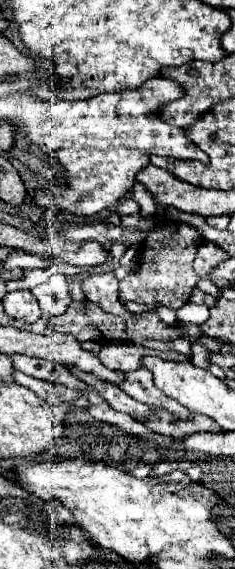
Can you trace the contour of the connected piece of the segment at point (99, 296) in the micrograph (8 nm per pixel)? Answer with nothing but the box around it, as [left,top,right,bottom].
[82,272,128,316]

